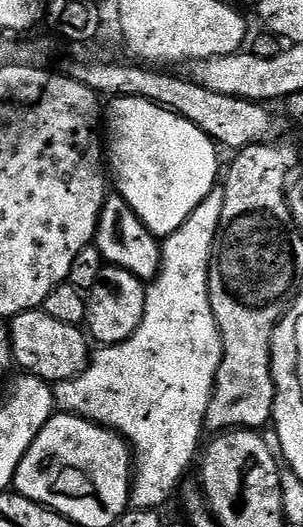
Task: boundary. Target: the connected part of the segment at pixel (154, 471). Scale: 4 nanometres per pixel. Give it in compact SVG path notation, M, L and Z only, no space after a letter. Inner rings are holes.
M224 187L213 188L211 194L207 194L207 198L203 198L203 202L199 202L199 206L195 206L195 210L187 218L187 222L183 222L183 226L179 226L179 230L175 230L170 236L164 237L161 244L161 270L157 273L156 280L148 285L145 294L143 322L139 322L139 330L135 330L135 334L123 342L98 347L90 355L89 364L79 375L53 385L53 403L62 413L70 416L82 416L85 420L90 420L92 424L100 424L103 428L110 428L112 432L122 436L125 439L125 443L129 445L132 459L135 461L135 467L131 472L131 504L134 508L164 509L164 504L172 496L174 499L175 493L182 487L183 481L186 479L186 477L184 478L185 471L192 464L194 467L195 461L199 456L199 449L203 444L201 432L204 433L206 431L205 415L207 414L207 406L211 402L211 394L213 393L221 359L225 356L223 354L223 342L219 334L219 326L217 325L215 314L211 310L211 298L209 297L209 267L213 264L213 249L217 242L217 231L221 229L224 201Z

